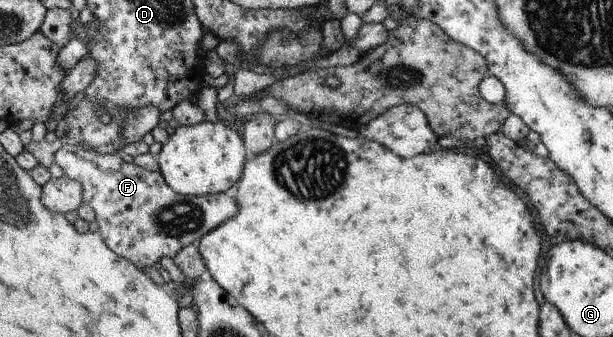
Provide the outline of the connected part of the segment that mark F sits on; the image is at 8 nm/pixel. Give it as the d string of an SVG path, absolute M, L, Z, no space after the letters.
M62 145L54 154L54 162L63 169L65 176L83 185L83 202L94 210L100 234L108 247L145 272L161 258L173 258L183 247L198 244L203 236L238 211L232 191L203 196L181 195L168 185L159 170L148 171L135 163L124 162L119 152L102 155L78 146Z

